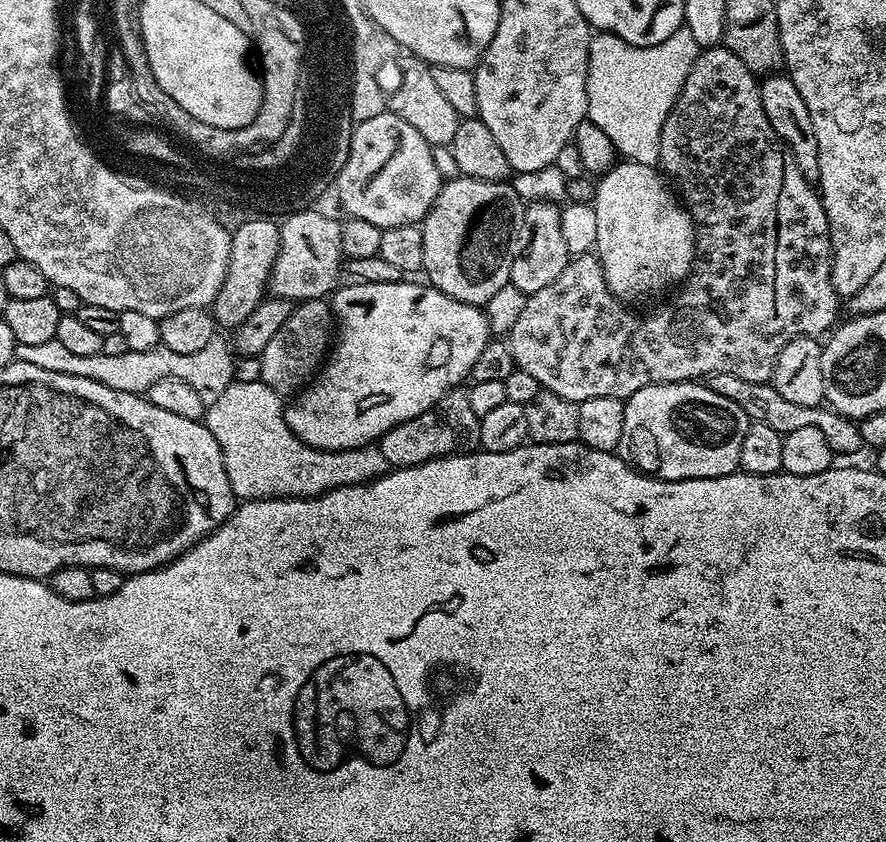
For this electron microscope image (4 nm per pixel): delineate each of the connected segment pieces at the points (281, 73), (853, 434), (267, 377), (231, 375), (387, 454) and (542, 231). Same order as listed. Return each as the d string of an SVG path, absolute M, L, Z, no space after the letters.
M272 64L268 70L258 70L262 91L260 94L260 108L250 122L241 128L219 128L206 126L206 122L198 122L198 118L190 120L190 145L215 154L226 154L229 157L240 153L248 154L253 150L260 150L263 144L272 146L282 138L286 126L298 108L298 93L301 91L302 70L294 70L288 64Z
M714 374L707 377L706 383L710 390L714 390L714 394L722 394L722 398L730 398L730 402L742 406L742 410L748 415L749 421L774 426L774 430L778 430L782 434L805 426L815 426L816 429L822 430L826 442L830 442L830 450L837 457L852 456L859 448L862 448L859 423L832 411L827 406L818 408L797 406L796 403L788 401L787 398L782 398L771 383L746 382L746 378L734 378L734 374Z
M305 300L293 307L286 322L282 324L258 357L258 378L270 386L282 398L295 395L303 389L317 373L327 355L334 328L331 305L325 300Z
M217 334L202 346L202 350L194 350L194 354L177 354L166 347L138 350L126 354L74 354L62 346L62 342L51 340L38 346L16 345L16 360L30 362L30 366L42 366L42 370L54 370L58 374L74 374L78 378L90 378L94 382L102 382L102 386L110 386L110 390L126 390L137 394L146 394L154 382L162 378L182 378L201 397L204 405L218 402L222 398L226 386L237 379L236 364L232 361L233 349Z
M464 386L452 388L446 394L442 394L442 398L438 398L438 402L430 406L430 410L422 410L418 418L410 418L410 422L402 422L394 426L394 430L386 430L386 434L378 441L378 447L382 450L382 458L386 458L389 469L413 468L434 458L461 456L464 452L475 452L480 448L480 418L470 407L468 388Z
M531 201L524 211L517 234L512 240L514 259L510 268L510 280L525 296L537 293L554 282L562 274L570 259L562 236L561 209L553 201Z

